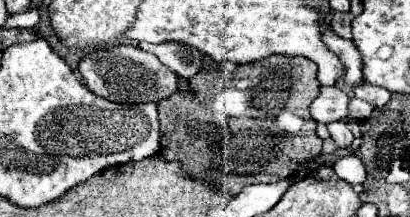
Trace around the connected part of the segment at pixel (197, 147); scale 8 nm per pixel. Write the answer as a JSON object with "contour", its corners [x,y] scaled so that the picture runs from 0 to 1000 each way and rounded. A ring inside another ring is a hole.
{"contour":[[[659,253],[634,281],[580,300],[566,346],[537,318],[483,327],[459,373],[459,419],[424,429],[385,475],[395,594],[390,724],[449,751],[468,816],[512,834],[556,889],[585,889],[595,862],[620,843],[678,843],[712,816],[737,742],[766,733],[785,696],[785,641],[771,622],[771,558],[751,512],[780,410],[771,327],[766,281],[698,253]],[[707,558],[727,567],[722,604],[702,594]]]}

